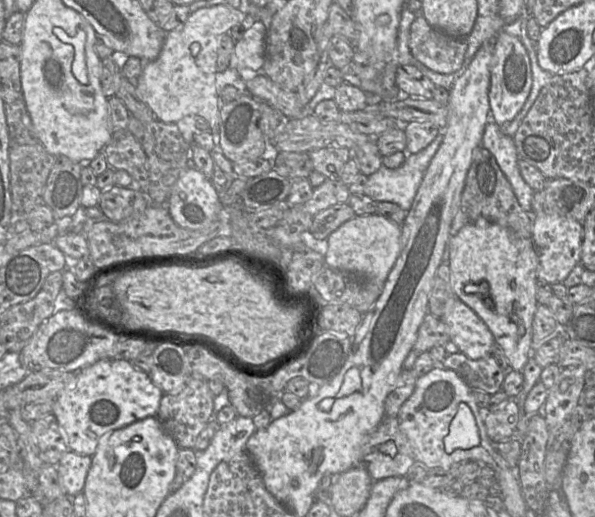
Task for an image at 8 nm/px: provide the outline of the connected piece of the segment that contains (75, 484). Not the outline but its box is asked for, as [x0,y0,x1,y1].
[57,450,91,498]

